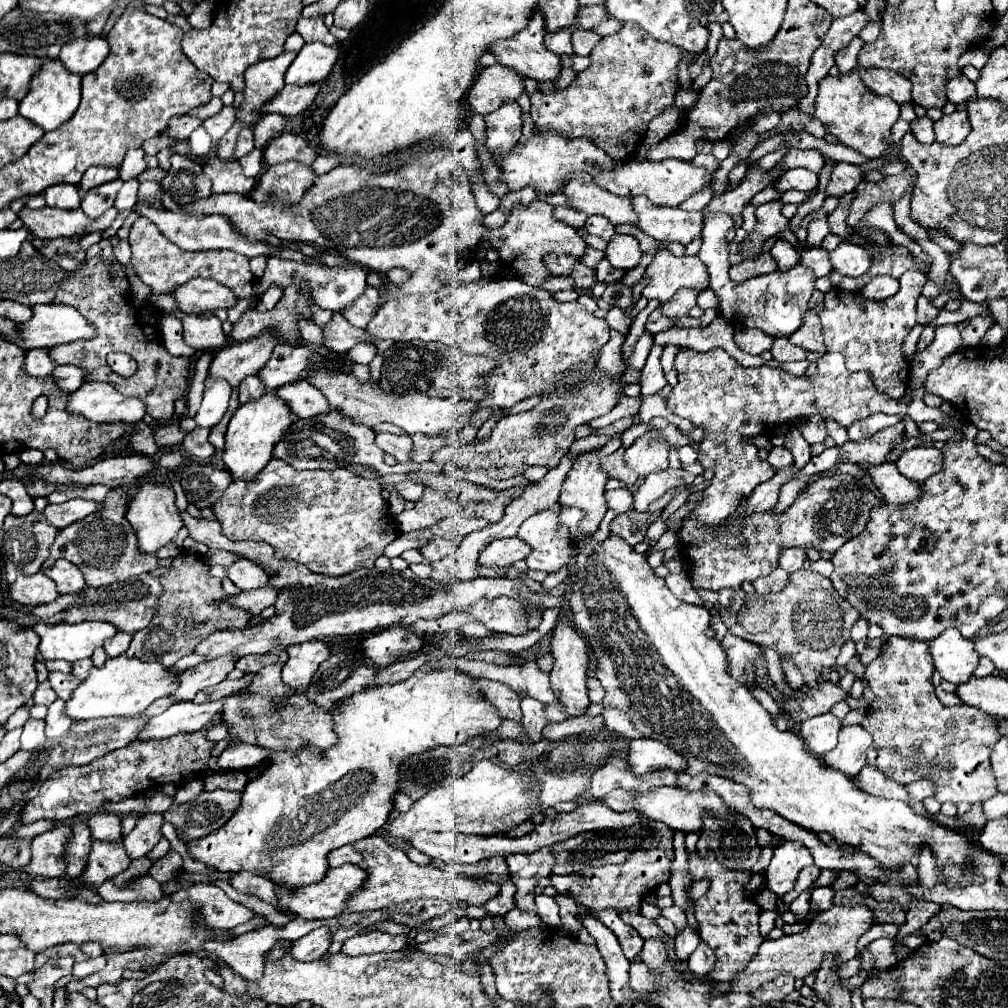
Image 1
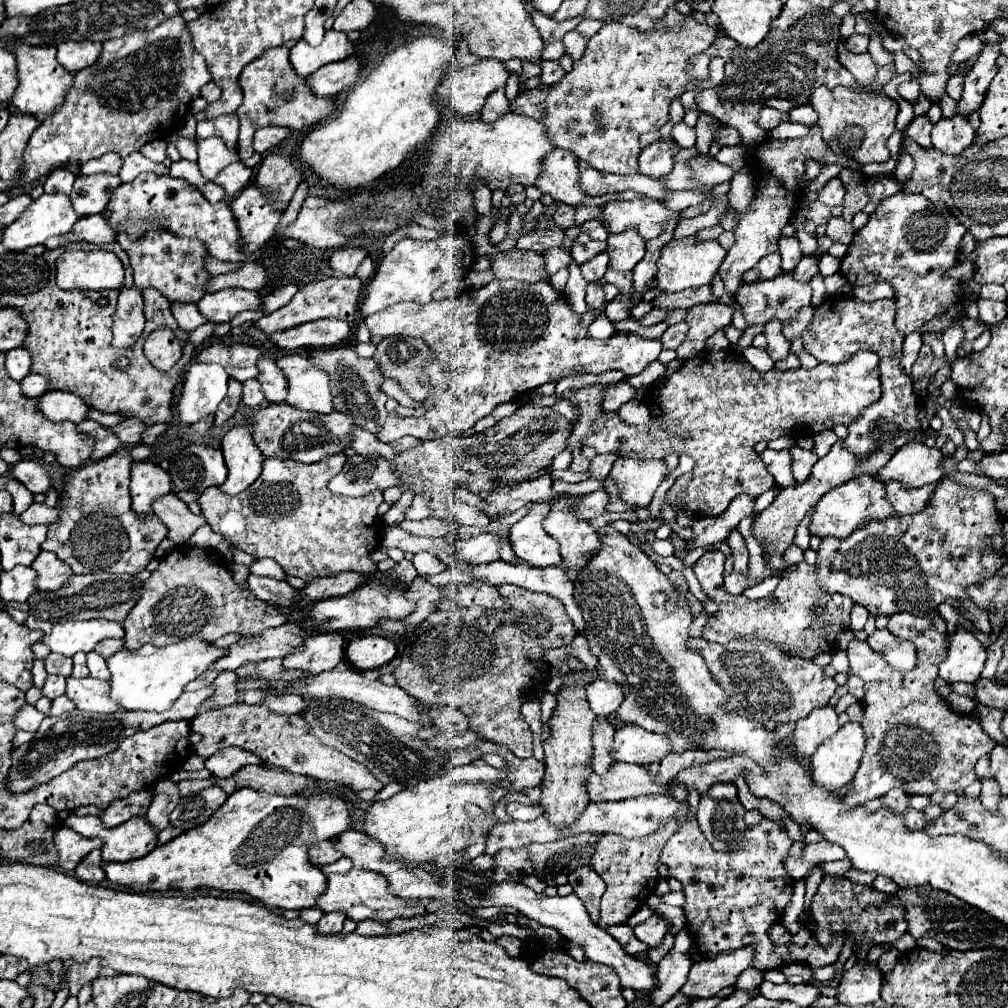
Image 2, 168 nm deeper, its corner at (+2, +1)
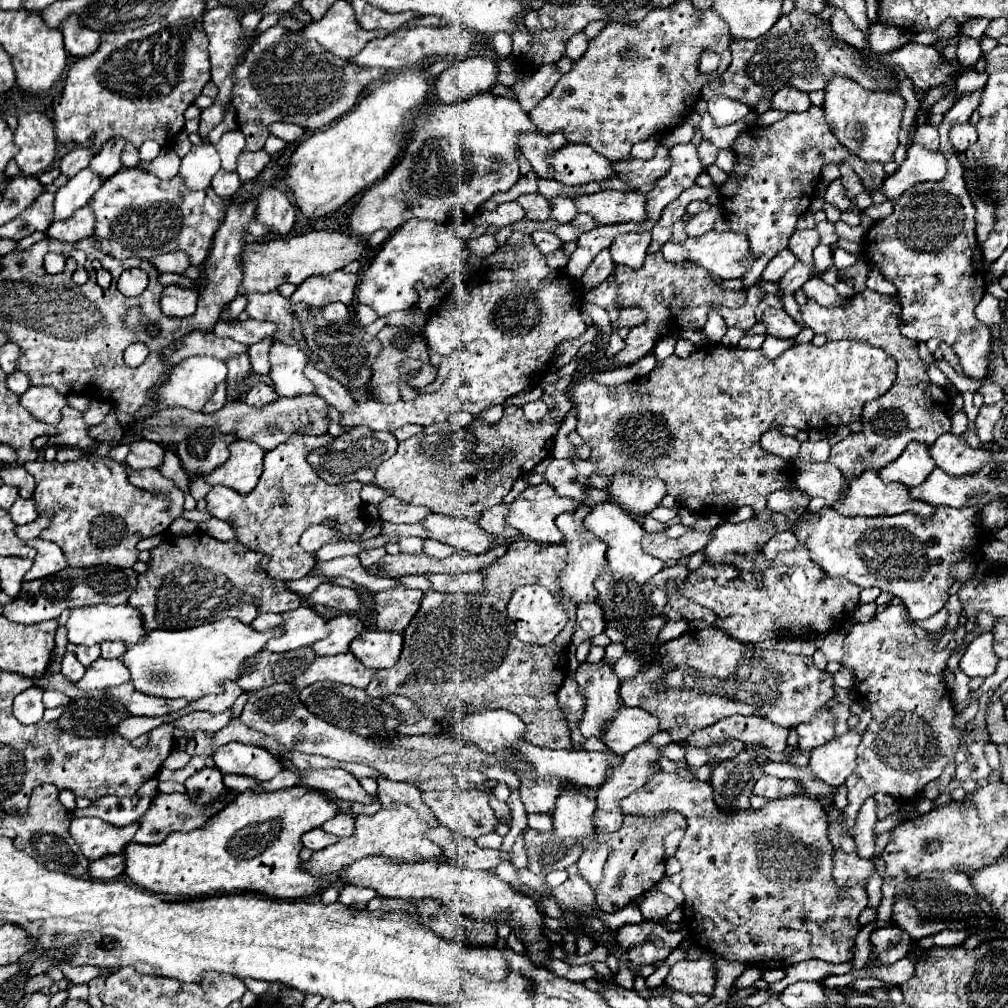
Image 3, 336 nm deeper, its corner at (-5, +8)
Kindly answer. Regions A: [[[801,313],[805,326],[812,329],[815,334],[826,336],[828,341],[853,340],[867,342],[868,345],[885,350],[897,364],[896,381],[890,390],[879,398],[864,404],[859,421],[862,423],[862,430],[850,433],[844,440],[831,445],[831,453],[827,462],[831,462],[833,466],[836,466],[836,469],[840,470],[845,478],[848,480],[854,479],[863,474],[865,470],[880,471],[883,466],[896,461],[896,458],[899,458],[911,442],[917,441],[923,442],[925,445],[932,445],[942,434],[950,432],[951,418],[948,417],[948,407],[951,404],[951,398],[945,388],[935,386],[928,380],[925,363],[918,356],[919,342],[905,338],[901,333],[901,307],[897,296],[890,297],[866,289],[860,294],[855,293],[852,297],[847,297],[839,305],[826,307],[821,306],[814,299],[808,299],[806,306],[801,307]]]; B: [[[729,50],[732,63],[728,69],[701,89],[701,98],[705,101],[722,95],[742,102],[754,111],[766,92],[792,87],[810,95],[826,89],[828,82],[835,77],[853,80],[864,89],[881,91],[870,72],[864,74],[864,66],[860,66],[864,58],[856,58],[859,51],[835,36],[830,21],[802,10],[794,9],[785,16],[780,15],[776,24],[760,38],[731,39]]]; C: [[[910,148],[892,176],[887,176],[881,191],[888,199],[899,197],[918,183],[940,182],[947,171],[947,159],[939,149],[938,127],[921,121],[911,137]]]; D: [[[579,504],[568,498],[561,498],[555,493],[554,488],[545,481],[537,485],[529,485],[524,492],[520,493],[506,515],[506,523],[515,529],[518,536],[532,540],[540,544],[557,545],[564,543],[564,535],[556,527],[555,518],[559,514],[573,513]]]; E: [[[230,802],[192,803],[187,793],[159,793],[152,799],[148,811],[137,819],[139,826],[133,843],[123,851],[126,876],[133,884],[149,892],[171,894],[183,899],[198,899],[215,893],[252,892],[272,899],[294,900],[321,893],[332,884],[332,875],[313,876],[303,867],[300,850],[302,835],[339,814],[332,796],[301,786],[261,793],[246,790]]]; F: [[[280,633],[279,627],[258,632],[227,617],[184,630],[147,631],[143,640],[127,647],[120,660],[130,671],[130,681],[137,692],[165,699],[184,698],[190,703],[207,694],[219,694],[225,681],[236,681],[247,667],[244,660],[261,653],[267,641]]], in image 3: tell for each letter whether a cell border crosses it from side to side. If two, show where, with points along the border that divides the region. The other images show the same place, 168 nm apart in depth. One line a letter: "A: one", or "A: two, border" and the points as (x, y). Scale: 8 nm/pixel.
A: one
B: one
C: two, border (911, 143), (921, 144), (928, 149), (939, 149)
D: one
E: two, border (226, 802), (199, 827), (188, 831), (172, 831), (159, 843), (133, 843)
F: one

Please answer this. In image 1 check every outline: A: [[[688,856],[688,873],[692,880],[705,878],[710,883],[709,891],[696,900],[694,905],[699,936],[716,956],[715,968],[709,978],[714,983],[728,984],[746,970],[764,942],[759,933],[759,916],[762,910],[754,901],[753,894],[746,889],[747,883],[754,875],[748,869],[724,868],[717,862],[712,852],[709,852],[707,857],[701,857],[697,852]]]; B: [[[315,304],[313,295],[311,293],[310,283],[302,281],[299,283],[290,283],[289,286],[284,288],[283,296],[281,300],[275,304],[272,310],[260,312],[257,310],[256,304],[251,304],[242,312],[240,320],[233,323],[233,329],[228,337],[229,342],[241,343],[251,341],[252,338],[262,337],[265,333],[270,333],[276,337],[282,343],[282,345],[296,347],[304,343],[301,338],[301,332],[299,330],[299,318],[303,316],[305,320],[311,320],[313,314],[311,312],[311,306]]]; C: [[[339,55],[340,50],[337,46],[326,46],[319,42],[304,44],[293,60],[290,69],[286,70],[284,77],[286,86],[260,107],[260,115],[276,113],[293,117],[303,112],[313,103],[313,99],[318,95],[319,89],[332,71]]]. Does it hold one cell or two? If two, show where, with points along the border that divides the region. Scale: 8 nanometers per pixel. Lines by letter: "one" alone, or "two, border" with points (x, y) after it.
A: one
B: one
C: two, border (322, 83), (304, 85), (286, 85)

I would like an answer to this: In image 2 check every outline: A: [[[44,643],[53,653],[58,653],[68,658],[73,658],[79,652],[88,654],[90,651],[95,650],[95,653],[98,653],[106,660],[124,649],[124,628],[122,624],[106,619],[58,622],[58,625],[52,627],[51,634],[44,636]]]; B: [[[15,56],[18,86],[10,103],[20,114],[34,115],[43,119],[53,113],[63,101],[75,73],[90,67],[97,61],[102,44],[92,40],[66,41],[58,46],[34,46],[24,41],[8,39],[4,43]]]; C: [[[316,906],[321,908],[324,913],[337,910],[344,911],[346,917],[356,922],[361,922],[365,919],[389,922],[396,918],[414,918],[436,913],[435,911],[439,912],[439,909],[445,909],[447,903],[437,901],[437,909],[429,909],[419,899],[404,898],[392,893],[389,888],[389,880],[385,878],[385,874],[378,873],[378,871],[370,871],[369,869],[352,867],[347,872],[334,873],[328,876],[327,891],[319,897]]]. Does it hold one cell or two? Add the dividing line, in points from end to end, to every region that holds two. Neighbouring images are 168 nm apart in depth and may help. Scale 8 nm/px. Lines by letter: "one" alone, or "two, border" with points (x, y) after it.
A: two, border (123, 639), (107, 637), (102, 639), (94, 647), (95, 649)
B: two, border (57, 46), (56, 58), (73, 76)
C: one

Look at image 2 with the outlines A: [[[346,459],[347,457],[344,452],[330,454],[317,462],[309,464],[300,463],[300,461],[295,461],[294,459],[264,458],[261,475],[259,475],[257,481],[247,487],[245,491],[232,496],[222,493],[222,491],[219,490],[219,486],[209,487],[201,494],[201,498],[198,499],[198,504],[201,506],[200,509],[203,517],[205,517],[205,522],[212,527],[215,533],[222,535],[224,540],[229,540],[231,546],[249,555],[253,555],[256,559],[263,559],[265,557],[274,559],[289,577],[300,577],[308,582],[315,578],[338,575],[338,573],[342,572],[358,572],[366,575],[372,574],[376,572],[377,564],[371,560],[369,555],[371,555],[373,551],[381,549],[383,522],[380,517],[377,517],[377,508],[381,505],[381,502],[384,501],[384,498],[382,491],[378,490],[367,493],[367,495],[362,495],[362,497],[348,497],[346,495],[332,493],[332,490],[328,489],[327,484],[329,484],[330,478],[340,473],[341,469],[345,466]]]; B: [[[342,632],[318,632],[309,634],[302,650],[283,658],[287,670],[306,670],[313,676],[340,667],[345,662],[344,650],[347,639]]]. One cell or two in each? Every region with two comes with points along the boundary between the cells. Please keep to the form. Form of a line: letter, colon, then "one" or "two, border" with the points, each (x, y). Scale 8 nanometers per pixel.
A: one
B: one

